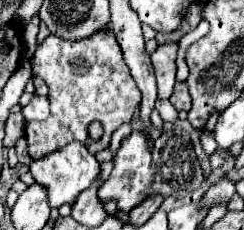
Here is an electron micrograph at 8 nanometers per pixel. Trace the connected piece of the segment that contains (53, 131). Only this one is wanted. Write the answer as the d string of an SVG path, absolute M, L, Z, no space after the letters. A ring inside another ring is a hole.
M99 31L89 39L73 43L49 35L33 55L33 77L41 77L49 85L48 98L51 102L49 119L35 125L25 125L27 151L33 159L41 159L71 141L85 143L91 153L103 151L109 145L113 131L131 121L141 101L141 91L129 75L121 47L107 31ZM93 121L103 125L103 137L99 141L93 141L89 135L89 125Z

